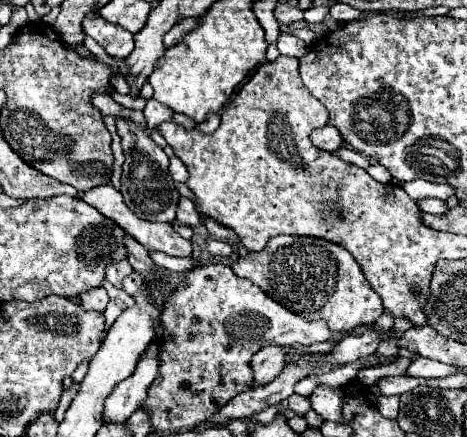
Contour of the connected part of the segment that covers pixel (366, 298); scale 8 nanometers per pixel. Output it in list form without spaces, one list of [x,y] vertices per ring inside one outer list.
[[[277,235],[263,251],[239,257],[231,269],[241,278],[251,279],[271,299],[305,319],[327,319],[331,331],[349,331],[375,323],[383,313],[379,295],[371,289],[353,255],[331,241],[299,235]]]

